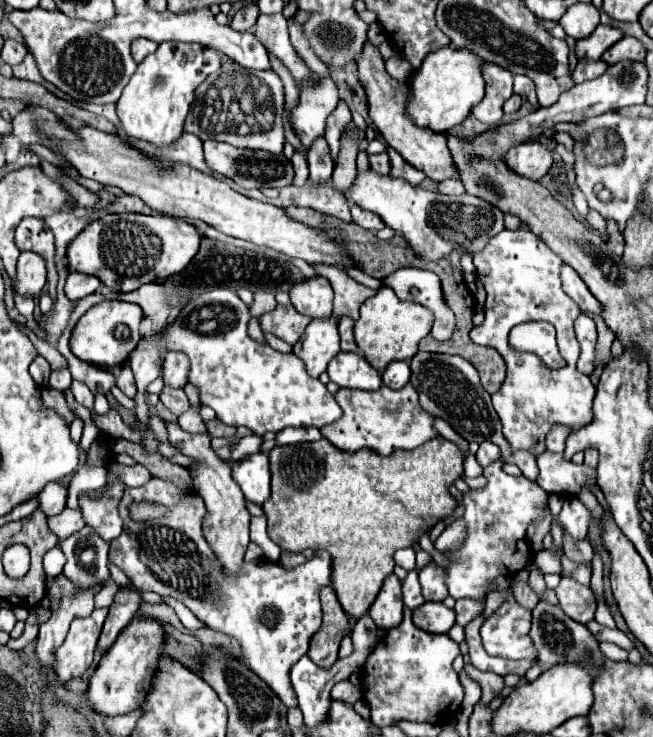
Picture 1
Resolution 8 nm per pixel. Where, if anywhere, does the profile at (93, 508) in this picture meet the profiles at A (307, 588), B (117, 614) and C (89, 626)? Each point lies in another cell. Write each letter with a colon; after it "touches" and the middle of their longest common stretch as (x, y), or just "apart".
A: touches (120, 515)
B: apart
C: apart

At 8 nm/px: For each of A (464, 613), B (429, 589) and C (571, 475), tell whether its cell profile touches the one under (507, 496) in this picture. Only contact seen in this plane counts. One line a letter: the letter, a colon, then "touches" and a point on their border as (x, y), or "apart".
A: touches (471, 598)
B: touches (444, 581)
C: touches (541, 487)

